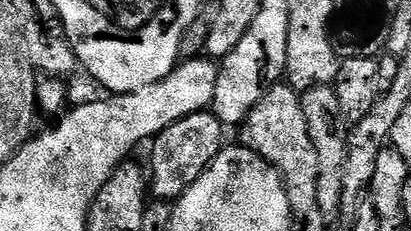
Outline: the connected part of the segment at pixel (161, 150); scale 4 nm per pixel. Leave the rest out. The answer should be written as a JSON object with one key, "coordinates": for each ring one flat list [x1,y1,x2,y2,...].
{"coordinates":[[211,110,199,111,174,121,163,133,151,140,152,171,150,167,150,191,157,200,175,201,202,177,202,173,214,161,214,157,225,146,225,126]]}

